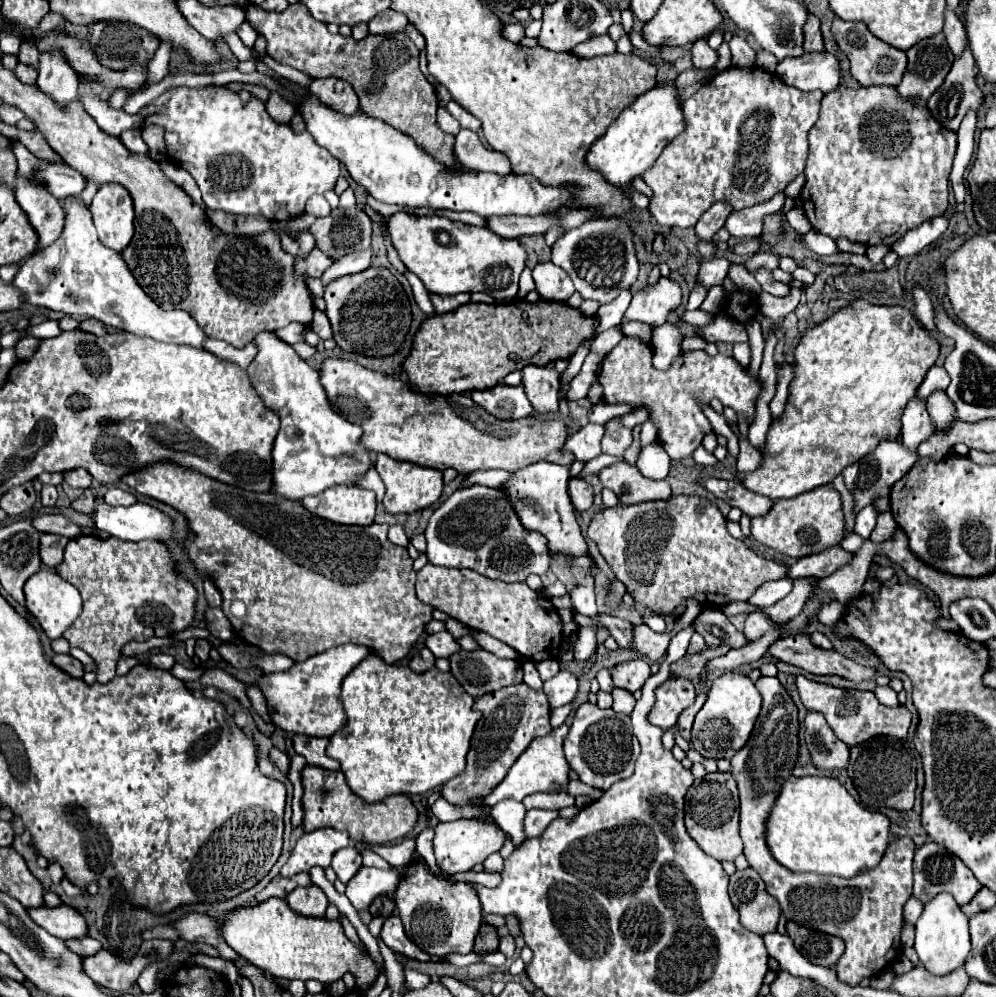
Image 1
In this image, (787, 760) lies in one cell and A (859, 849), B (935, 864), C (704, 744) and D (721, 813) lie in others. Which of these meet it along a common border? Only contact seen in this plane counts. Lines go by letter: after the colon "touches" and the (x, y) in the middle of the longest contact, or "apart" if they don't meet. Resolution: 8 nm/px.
A: touches (810, 872)
B: touches (912, 872)
C: touches (753, 724)
D: touches (738, 811)

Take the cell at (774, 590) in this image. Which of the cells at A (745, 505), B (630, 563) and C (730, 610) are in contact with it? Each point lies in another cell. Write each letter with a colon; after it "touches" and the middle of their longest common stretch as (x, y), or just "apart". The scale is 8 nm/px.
A: apart
B: touches (763, 583)
C: touches (750, 605)

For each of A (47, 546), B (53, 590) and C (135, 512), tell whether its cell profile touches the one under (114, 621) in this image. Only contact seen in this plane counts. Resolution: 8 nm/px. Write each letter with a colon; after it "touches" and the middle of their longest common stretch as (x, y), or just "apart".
A: touches (63, 554)
B: touches (80, 596)
C: touches (136, 542)

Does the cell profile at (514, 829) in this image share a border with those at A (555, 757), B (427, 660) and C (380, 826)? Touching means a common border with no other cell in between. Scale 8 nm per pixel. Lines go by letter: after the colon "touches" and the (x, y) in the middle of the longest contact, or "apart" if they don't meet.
A: touches (506, 799)
B: apart
C: apart

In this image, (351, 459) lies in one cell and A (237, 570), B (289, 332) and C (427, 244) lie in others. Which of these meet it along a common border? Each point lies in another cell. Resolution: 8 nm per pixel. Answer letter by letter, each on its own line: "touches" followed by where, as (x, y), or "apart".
A: touches (283, 498)
B: touches (282, 339)
C: apart

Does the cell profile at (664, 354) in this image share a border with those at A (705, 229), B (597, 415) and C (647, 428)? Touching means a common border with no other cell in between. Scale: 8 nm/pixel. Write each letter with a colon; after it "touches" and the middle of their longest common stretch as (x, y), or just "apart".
A: apart
B: apart
C: apart

